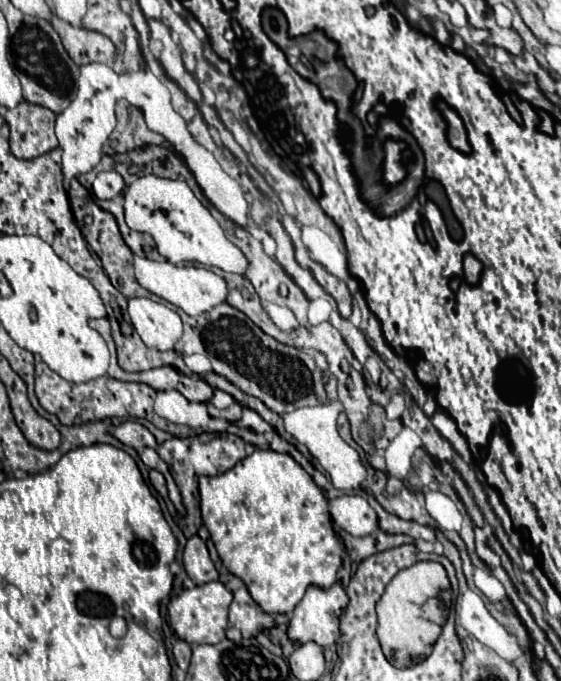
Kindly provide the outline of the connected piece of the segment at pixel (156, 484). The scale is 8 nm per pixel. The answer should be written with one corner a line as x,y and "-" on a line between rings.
150,469
150,483
152,483
152,487
164,497
164,499
168,499
168,489
166,489
166,479
164,479
164,475
160,473
160,471
156,471
156,469

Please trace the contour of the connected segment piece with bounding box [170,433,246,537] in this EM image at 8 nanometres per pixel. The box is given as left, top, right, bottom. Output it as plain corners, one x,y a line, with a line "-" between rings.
202,433
202,435
194,435
194,437
184,437
184,439
172,437
170,451
172,451
172,467
170,467
172,477
174,477
176,485
180,487
182,503
186,507
186,517
180,519
178,525
186,537
192,537
198,531
198,527
202,525
198,499
198,475
220,475
220,473
232,469
238,459
246,457
246,441
242,441
240,437
230,435
230,433
222,433
222,435

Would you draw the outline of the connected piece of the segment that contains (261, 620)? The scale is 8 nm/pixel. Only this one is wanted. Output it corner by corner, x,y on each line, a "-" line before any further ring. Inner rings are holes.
242,587
234,591
234,601
230,605
230,625
240,629
242,637
250,639
250,637
256,637
258,633
274,629
276,621
272,615
264,613
250,597
248,589

